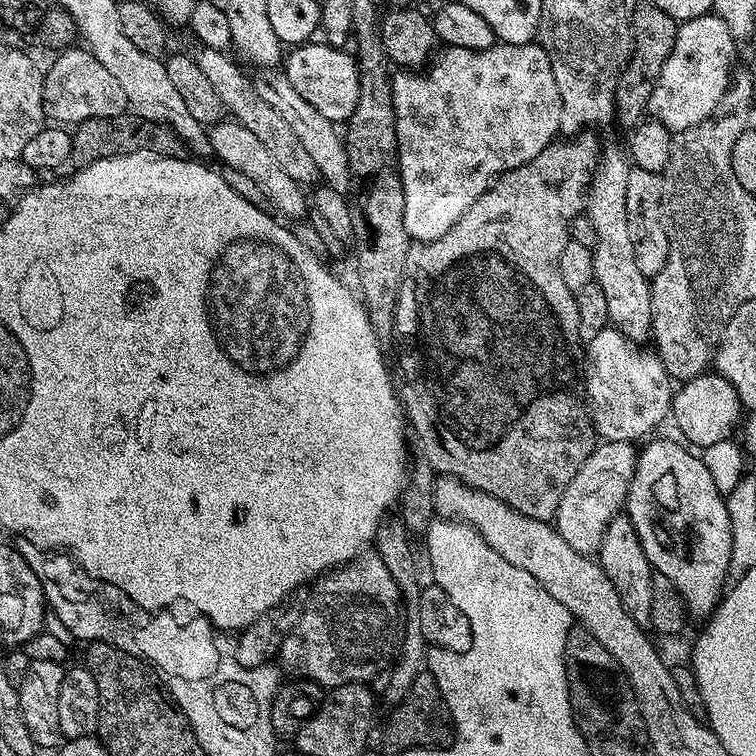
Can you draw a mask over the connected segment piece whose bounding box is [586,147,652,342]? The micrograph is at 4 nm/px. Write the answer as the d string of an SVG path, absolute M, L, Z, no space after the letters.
M605 147L601 151L600 161L588 184L586 215L596 235L596 243L591 246L592 278L595 284L602 286L602 294L606 294L606 306L610 310L608 319L627 340L644 342L652 331L652 289L649 277L644 276L642 270L638 270L638 262L634 262L634 242L630 242L630 226L626 222L626 178L629 171L629 161L621 149L619 152L616 148Z

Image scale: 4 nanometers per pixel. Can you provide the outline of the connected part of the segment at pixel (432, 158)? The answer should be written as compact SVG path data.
M495 42L488 49L462 49L441 47L435 53L430 66L423 70L400 70L392 78L392 105L396 115L396 146L400 158L400 181L404 195L404 229L416 242L427 242L434 238L442 238L480 195L504 172L514 170L542 154L546 146L557 139L562 118L562 98L558 94L558 82L554 82L554 66L550 66L550 58L539 42L530 44L505 44Z

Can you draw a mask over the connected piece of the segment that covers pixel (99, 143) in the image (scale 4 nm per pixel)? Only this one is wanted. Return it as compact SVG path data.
M135 114L90 118L75 125L72 132L72 160L78 162L77 165L92 164L95 160L125 156L131 152L149 152L155 156L169 156L175 160L187 160L190 156L188 145L169 124L150 122Z

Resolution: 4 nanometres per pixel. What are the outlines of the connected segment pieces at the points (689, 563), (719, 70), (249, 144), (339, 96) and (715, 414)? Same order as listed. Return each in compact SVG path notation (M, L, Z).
M651 440L643 445L645 448L639 449L636 457L636 473L630 482L626 515L630 518L642 542L642 550L646 550L646 558L653 569L659 575L670 578L693 617L707 618L716 611L717 604L725 595L724 579L729 579L730 576L728 567L732 535L728 502L721 496L718 486L714 486L714 478L710 478L710 470L706 470L703 459L691 447L683 443L675 444L672 440Z
M715 14L683 21L676 29L674 50L670 50L670 58L666 58L662 74L658 74L658 83L650 94L648 112L673 134L685 132L709 119L733 79L732 59L736 56L736 48L738 42L730 34L726 22Z
M225 118L211 125L207 129L207 134L209 149L221 160L221 165L224 168L239 170L241 174L247 174L258 185L258 190L262 190L265 201L269 205L272 203L277 208L275 211L285 221L295 222L309 215L310 196L305 185L294 182L294 178L290 178L290 174L286 174L286 170L282 170L282 166L278 166L276 159L267 152L266 146L262 146L262 141L251 130L246 130L246 126L231 118Z
M309 42L293 47L292 52L283 57L282 70L286 78L290 78L290 86L333 122L347 122L350 114L354 114L354 106L358 102L358 66L355 55L344 48L334 48L327 42Z
M707 372L687 380L673 393L672 422L675 422L679 432L685 437L682 438L691 447L700 450L714 445L715 442L731 439L743 412L743 404L740 403L734 386L718 372Z

